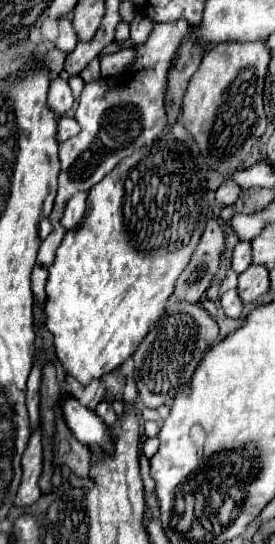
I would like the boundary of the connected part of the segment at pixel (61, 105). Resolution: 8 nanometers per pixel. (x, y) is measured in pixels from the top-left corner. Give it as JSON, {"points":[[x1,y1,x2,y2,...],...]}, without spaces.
{"points":[[56,77,50,83,50,91,48,91,48,109,52,109,54,113,66,113,74,103,70,85,66,81,62,81,60,77]]}

